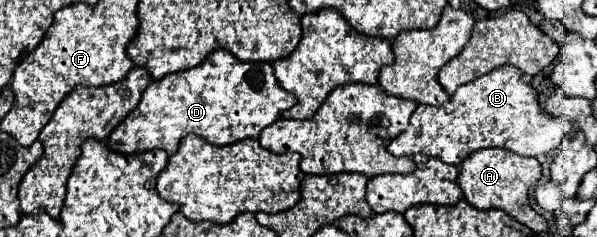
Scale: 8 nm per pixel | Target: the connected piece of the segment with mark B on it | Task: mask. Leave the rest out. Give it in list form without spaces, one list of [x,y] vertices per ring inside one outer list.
[[[505,64],[461,86],[443,106],[419,104],[411,114],[407,130],[401,132],[387,150],[393,156],[413,156],[421,152],[453,166],[487,146],[507,148],[521,156],[539,156],[557,150],[563,136],[571,130],[571,124],[541,110],[535,88],[525,84],[521,76],[519,68]]]

